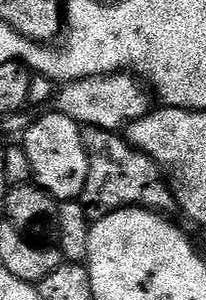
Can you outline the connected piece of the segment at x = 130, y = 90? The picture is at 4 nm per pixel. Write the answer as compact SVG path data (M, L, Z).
M125 71L67 82L54 98L54 109L55 112L77 121L81 127L120 131L149 112L148 97L150 98L149 90Z

